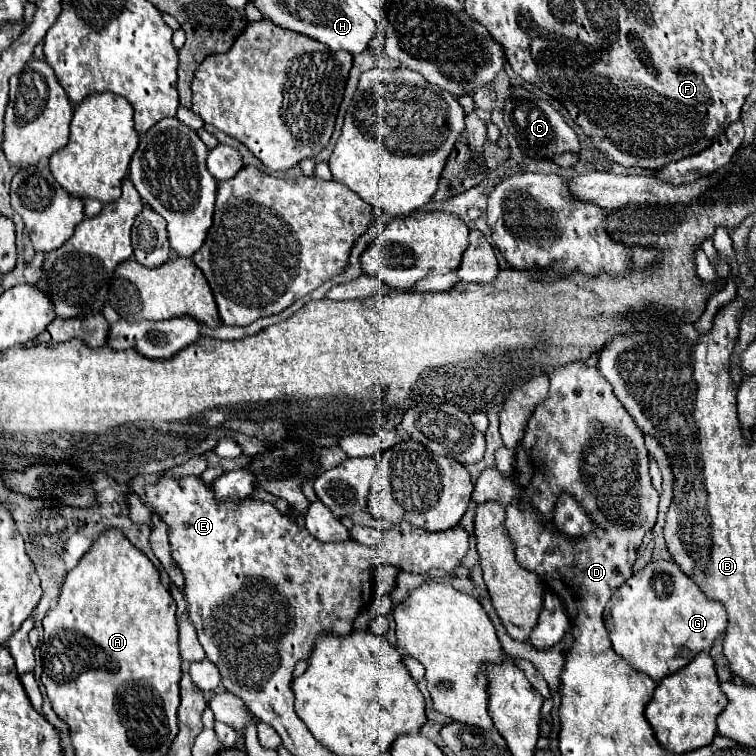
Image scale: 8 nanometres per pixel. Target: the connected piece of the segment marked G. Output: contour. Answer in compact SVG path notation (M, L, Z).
M665 559L649 561L625 581L613 593L607 617L607 629L615 651L625 657L633 669L653 677L653 681L661 681L685 667L691 661L689 657L709 649L725 627L725 607L705 597L693 577L685 575L675 561Z

